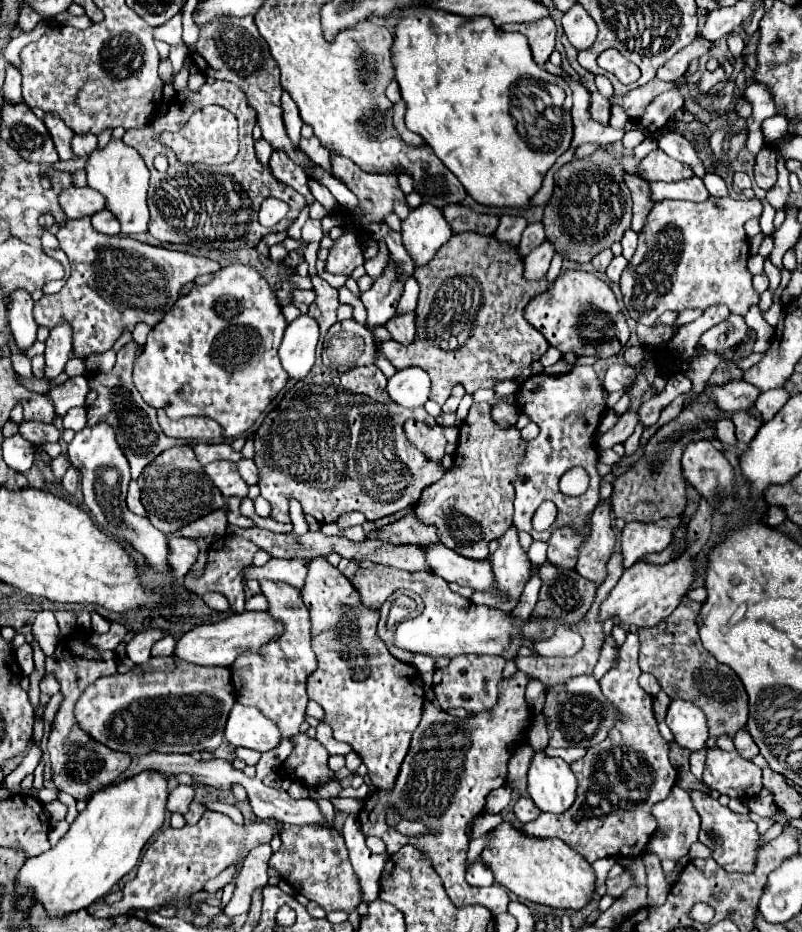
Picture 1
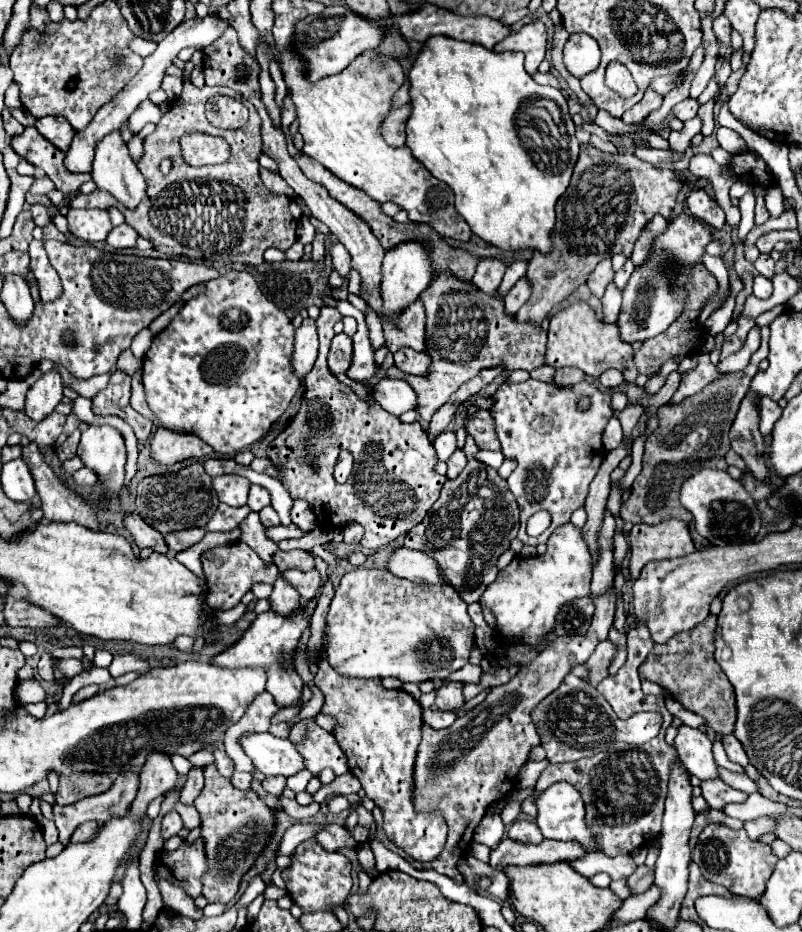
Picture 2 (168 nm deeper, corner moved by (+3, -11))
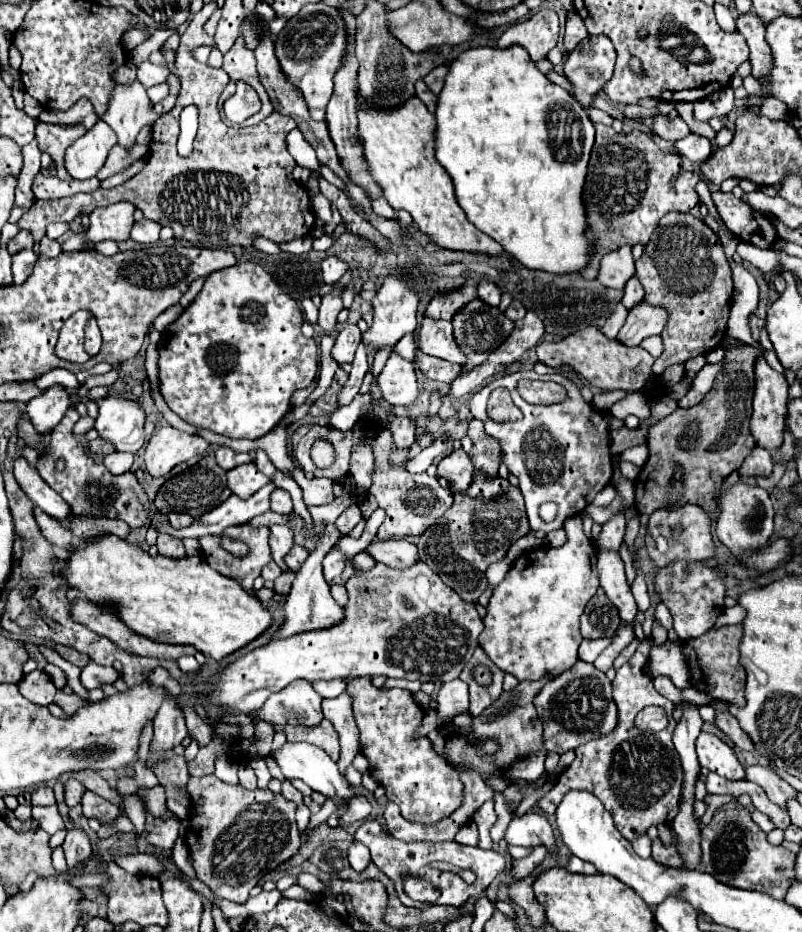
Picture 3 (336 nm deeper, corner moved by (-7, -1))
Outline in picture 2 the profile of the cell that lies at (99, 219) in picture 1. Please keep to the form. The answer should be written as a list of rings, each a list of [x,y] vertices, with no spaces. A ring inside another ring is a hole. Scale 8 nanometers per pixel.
[[[120,224],[120,226],[112,228],[112,232],[108,234],[106,242],[112,248],[134,248],[136,240],[138,240],[136,230],[132,226],[128,226],[128,224]]]

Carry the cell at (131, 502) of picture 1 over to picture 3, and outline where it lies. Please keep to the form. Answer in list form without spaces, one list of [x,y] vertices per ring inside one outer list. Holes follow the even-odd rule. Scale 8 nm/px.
[[[158,532],[158,552],[170,558],[182,558],[184,552],[184,544],[180,538],[174,538],[166,532]]]

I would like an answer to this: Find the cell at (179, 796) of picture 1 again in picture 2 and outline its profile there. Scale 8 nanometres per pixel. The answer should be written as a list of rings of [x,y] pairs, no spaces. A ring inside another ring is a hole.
[[[170,810],[164,818],[162,818],[162,838],[168,840],[172,836],[176,836],[182,830],[182,820],[176,814],[176,810]]]

